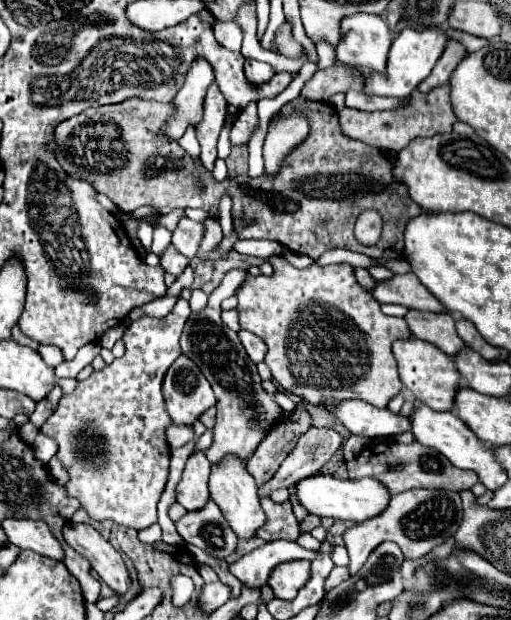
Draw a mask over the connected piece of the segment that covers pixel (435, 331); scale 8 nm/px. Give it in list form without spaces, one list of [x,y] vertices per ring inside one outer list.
[[[411,308],[405,314],[405,322],[415,338],[435,344],[449,356],[455,356],[465,346],[455,332],[455,318],[449,312],[437,314],[437,312],[421,312]]]

